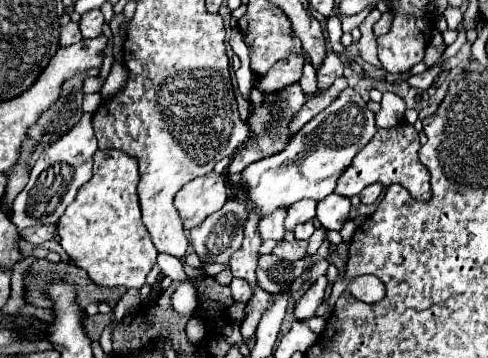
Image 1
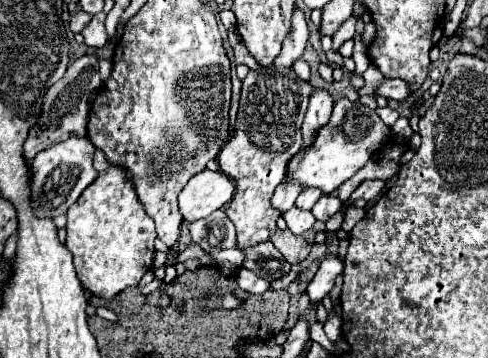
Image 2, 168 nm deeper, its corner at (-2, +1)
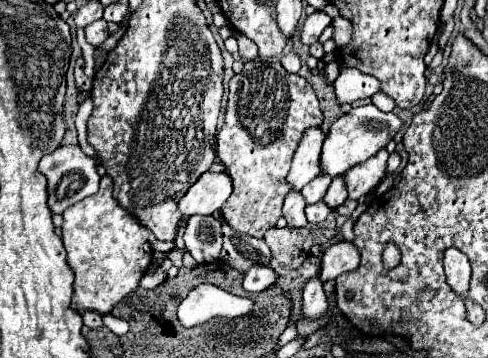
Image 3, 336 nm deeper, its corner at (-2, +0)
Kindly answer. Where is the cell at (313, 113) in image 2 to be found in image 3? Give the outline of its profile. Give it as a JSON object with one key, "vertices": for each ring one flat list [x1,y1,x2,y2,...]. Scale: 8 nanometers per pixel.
{"vertices":[[321,126,307,128,303,132,303,138,293,156,291,170,287,174,287,182,289,182,291,190,301,190,307,182,311,182,313,178,317,178,321,174,319,154,321,154,323,140,325,140,325,132,321,130]]}

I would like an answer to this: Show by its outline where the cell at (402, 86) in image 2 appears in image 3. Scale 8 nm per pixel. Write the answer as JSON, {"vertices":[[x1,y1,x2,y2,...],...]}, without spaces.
{"vertices":[[347,68,345,72,339,74,335,80,335,94,341,104,345,102,355,102,361,98,371,98,373,94,379,92,379,80,371,78,363,72]]}

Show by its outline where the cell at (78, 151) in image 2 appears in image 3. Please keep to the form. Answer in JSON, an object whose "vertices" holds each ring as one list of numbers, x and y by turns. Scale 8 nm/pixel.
{"vertices":[[59,146,55,152,47,154,39,162,39,170,47,178,47,194,49,194,49,208,53,214,63,214,63,210,99,190,99,174,97,174,97,160,83,154,79,146]]}

